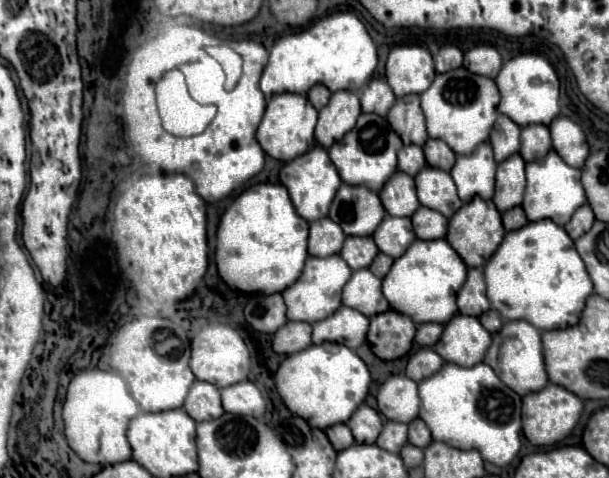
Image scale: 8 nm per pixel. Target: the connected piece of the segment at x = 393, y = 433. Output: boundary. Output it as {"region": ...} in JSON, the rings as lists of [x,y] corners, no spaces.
{"region":[[[384,421],[384,429],[382,429],[376,445],[390,453],[400,453],[400,449],[406,443],[408,443],[408,425],[396,423],[396,421]]]}

